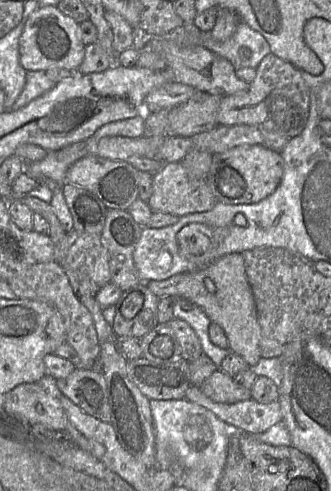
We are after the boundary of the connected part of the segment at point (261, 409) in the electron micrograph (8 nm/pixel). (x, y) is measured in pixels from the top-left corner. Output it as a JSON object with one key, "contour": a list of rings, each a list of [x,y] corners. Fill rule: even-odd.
{"contour":[[[194,385],[187,390],[185,399],[211,411],[230,429],[248,434],[263,433],[282,422],[278,401],[263,404],[248,399],[236,403],[218,403],[205,396],[199,387]]]}

